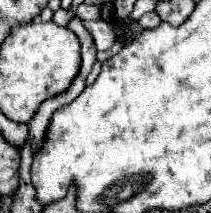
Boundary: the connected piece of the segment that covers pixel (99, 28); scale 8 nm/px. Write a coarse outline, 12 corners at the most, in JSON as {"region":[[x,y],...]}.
{"region":[[84,20],[96,50],[108,50],[116,42],[106,20]]}

